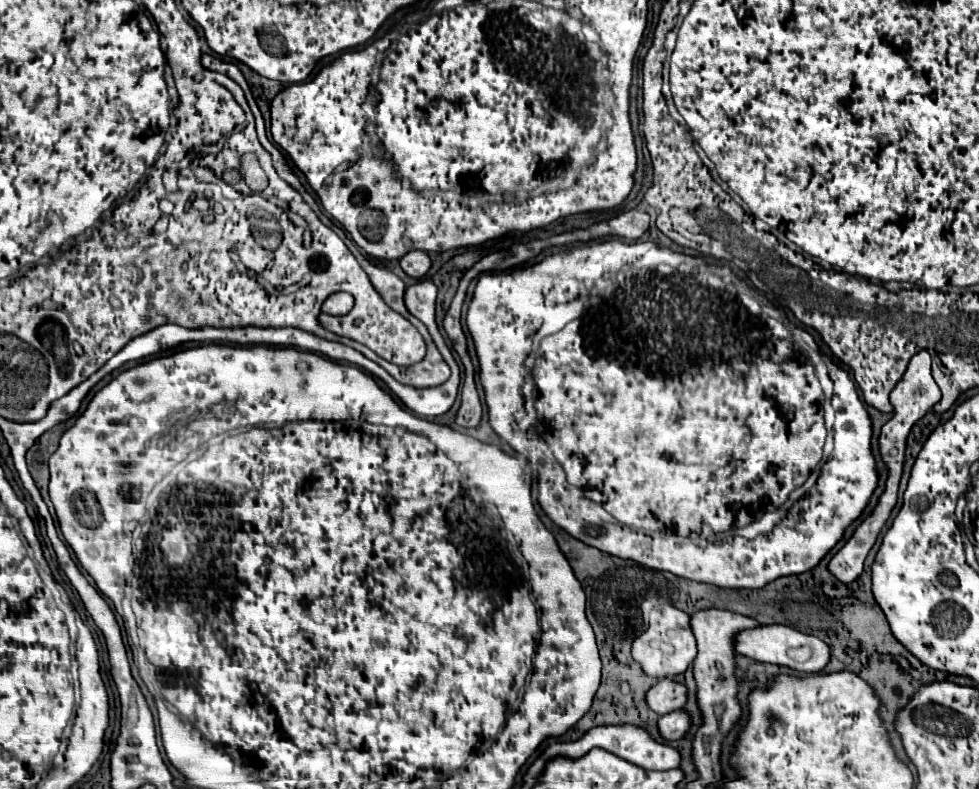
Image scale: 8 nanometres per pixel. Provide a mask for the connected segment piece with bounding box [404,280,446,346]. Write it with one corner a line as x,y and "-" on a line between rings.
420,280
406,288
404,294
406,308
412,316
416,316
430,332
434,342
440,342
446,346
444,336
440,334
436,322
434,322
434,308
436,308
436,286
430,280

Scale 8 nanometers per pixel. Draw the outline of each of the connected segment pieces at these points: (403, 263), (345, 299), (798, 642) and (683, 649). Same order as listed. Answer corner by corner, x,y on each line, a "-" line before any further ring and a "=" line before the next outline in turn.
412,250
400,258
400,268
412,278
422,278
430,268
430,258
422,250
=
336,292
326,298
326,302
322,304
322,312
332,316
344,316
352,310
352,306
354,306
354,298
350,298
350,294
=
766,624
766,626
748,628
748,630
738,632
734,636
734,650
742,656
752,658
752,660
788,666
788,668
792,668
796,672
804,672
804,674
816,674
816,672
824,670
824,666
830,660
830,648
820,638
810,636
810,634
802,634
802,632
798,632
790,626
784,626
784,624
=
664,604
662,608
650,612
648,628
642,634
638,634
630,644
632,660
640,664
642,672
646,672
646,676
662,680
662,678
672,678
672,676
686,672
686,668
690,666
690,662
696,656
696,640
692,636
688,620
690,620
690,616
686,612
674,608
672,604

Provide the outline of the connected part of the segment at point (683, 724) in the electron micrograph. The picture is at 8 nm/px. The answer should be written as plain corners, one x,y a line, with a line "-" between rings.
680,710
666,714
664,718
658,718
658,732
668,742
680,740
688,728
690,728
690,718
688,718
688,714
684,714

